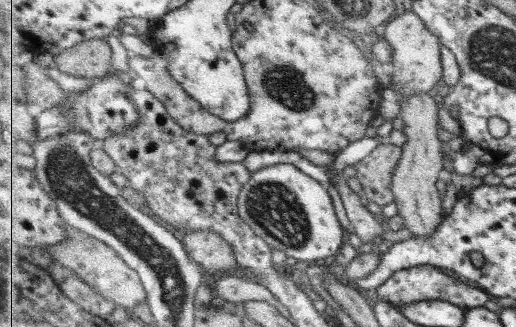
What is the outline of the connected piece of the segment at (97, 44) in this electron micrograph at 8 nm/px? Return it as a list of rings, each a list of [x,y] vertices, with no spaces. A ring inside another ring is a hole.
[[[104,38],[85,40],[75,48],[65,49],[53,58],[57,68],[76,77],[96,79],[109,75],[111,68],[111,45]]]

